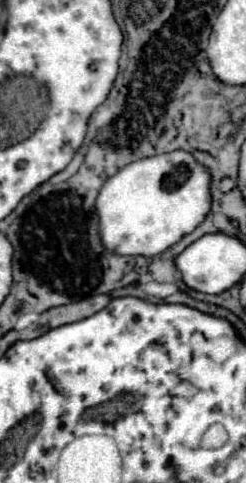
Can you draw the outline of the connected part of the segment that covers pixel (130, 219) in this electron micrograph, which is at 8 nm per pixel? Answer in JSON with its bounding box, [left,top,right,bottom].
[96,150,212,256]

